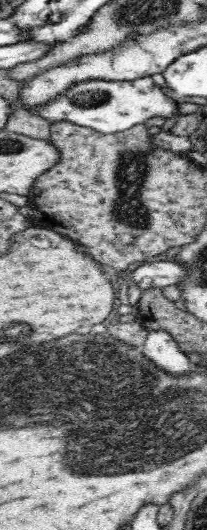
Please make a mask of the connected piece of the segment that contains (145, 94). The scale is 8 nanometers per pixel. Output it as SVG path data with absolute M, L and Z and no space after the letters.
M151 76L134 79L133 81L108 81L92 79L92 82L79 82L65 90L56 100L39 103L38 106L25 106L25 109L48 121L68 122L77 126L89 127L101 134L118 134L138 123L145 123L153 117L170 118L178 116L175 101L166 97L161 87L154 84Z

